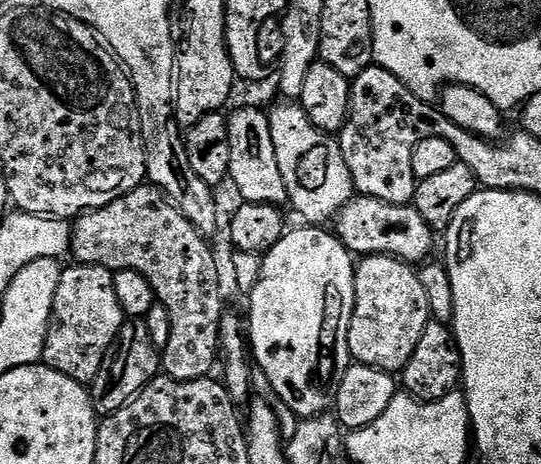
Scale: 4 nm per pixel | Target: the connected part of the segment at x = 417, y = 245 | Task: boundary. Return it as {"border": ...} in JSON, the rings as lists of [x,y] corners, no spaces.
{"border":[[[355,195],[343,208],[339,208],[337,224],[336,235],[350,253],[362,258],[394,256],[411,266],[421,265],[429,257],[426,255],[433,250],[436,239],[434,229],[428,226],[428,222],[424,222],[424,218],[420,218],[418,211],[409,203],[389,204],[371,196]]]}

